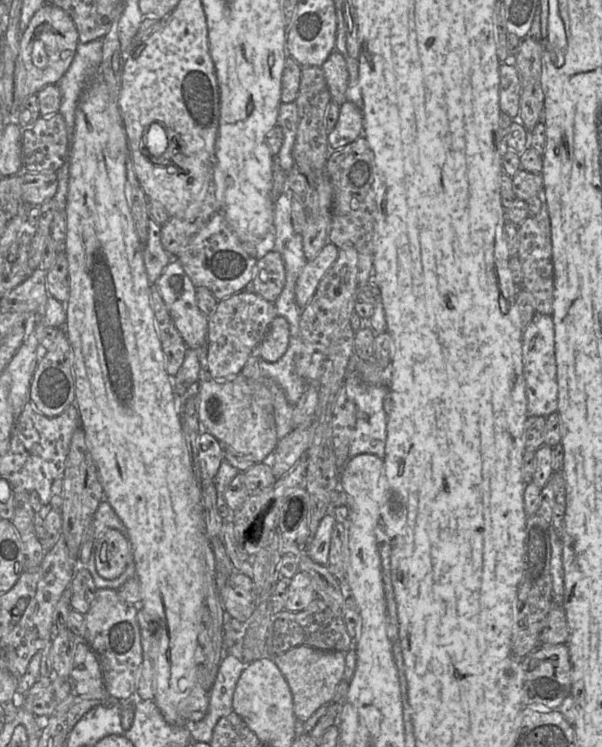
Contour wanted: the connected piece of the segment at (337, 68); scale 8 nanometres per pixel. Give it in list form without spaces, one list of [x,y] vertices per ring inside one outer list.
[[[334,50],[321,66],[331,101],[341,105],[345,100],[348,87],[348,70],[344,57]]]

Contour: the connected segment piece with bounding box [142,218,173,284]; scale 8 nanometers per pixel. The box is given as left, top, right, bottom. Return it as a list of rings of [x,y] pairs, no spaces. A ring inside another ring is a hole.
[[[154,219],[148,221],[148,239],[143,245],[143,260],[150,284],[156,284],[173,257],[161,243],[161,225]]]

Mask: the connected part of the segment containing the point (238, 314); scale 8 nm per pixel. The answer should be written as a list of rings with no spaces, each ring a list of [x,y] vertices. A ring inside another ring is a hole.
[[[243,290],[218,301],[216,310],[208,318],[208,376],[225,379],[241,373],[253,350],[259,348],[276,316],[274,303],[268,302],[252,290]]]

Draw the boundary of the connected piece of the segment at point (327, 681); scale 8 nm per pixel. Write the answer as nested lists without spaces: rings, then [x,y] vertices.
[[[297,646],[273,657],[284,676],[293,698],[294,715],[302,723],[316,710],[327,705],[333,698],[338,684],[343,680],[346,666],[345,653],[341,651],[319,651],[310,646]]]

